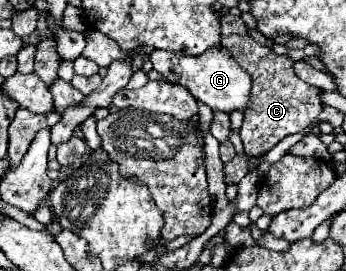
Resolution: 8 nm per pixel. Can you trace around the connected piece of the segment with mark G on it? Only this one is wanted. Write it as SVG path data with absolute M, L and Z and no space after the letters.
M167 50L151 52L153 68L169 82L185 86L199 102L207 104L211 110L221 110L231 114L233 110L245 110L251 92L249 74L229 56L227 50L207 50L201 56L171 54Z

